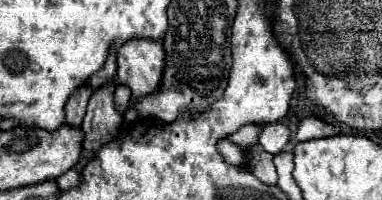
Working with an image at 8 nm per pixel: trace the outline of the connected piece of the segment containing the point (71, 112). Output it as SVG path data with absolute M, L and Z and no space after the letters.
M86 85L76 95L70 97L68 107L64 109L66 111L66 125L70 125L70 127L80 127L82 125L82 119L84 119L84 113L86 113L86 105L88 105L90 95L92 95L92 91Z

